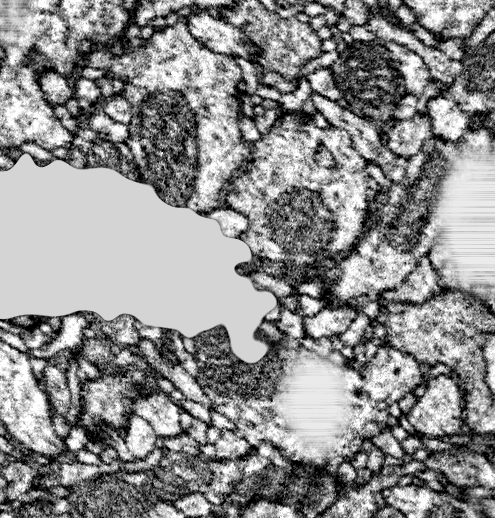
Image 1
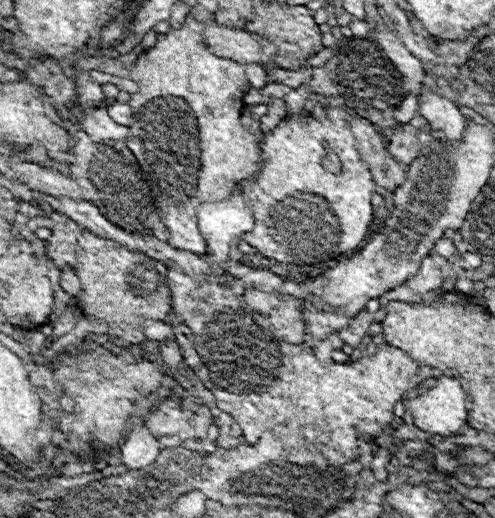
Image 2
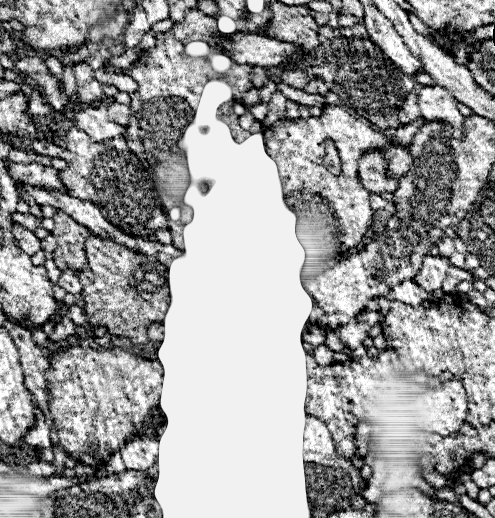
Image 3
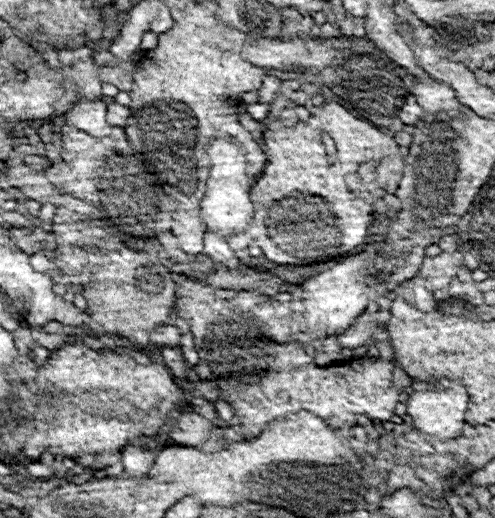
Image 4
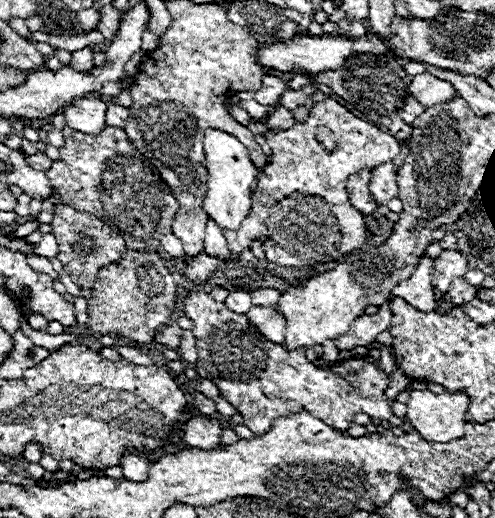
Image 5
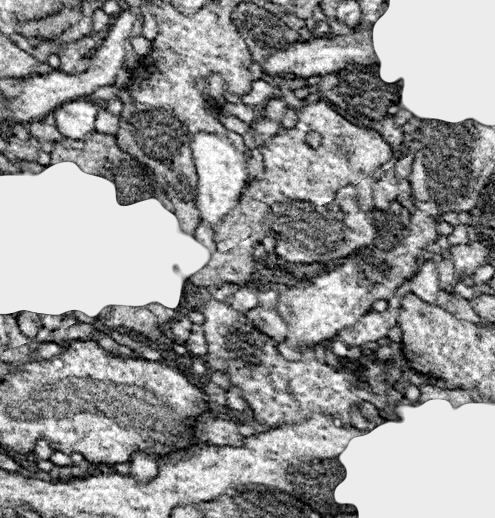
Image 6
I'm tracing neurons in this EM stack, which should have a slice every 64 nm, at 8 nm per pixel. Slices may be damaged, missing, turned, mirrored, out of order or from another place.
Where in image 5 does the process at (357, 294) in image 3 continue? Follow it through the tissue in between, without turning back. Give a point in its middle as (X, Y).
(452, 151)

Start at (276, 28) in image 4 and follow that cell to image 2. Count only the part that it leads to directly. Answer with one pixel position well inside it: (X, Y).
(238, 7)

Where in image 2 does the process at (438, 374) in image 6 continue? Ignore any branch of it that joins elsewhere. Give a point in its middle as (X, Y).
(455, 333)

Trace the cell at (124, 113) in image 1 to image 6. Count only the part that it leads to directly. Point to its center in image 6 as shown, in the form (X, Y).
(107, 125)

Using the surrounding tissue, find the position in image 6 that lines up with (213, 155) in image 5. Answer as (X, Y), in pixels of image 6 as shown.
(203, 160)

